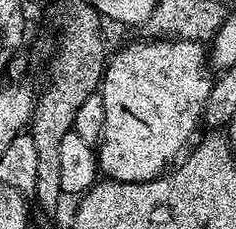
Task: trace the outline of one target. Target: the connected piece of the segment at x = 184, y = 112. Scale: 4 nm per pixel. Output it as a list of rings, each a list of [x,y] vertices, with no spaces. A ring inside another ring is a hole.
[[[175,38],[141,41],[141,44],[128,45],[107,61],[98,89],[102,106],[106,106],[106,126],[98,145],[98,168],[107,179],[127,184],[155,180],[189,147],[188,139],[195,134],[196,127],[201,127],[204,103],[210,98],[214,83],[213,73],[208,73],[210,60],[201,41]]]

